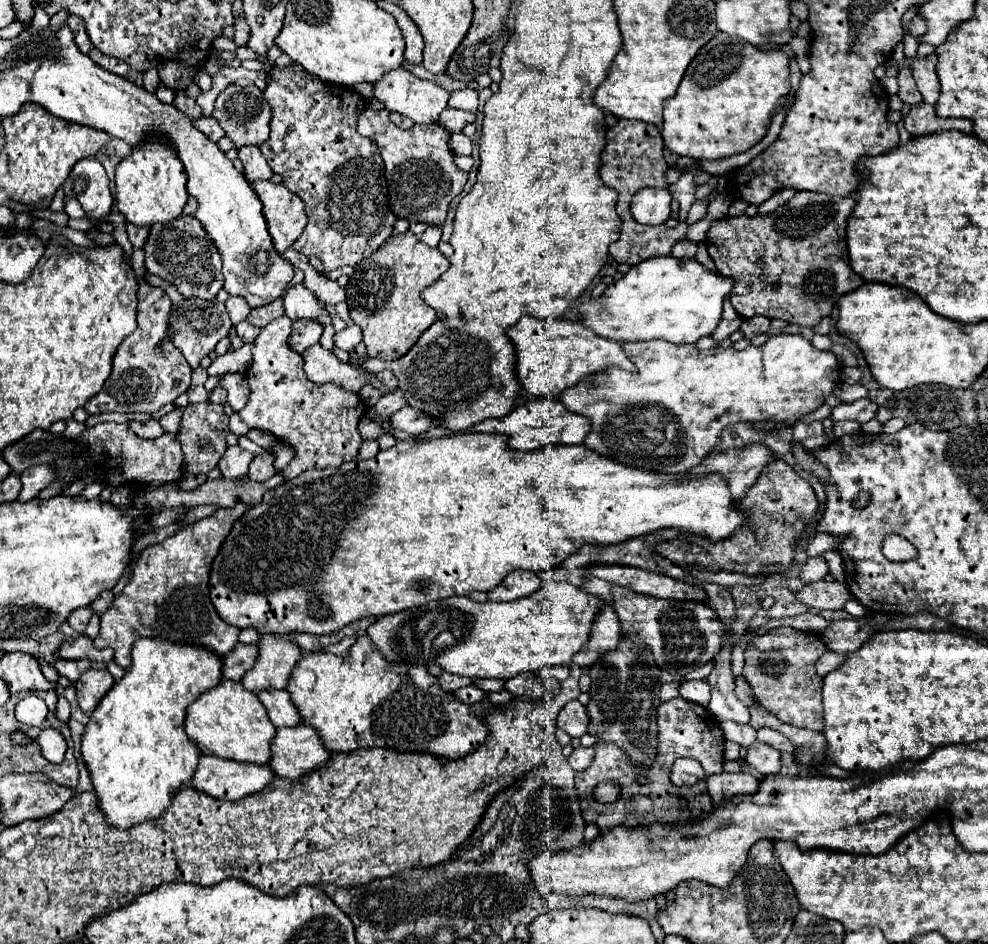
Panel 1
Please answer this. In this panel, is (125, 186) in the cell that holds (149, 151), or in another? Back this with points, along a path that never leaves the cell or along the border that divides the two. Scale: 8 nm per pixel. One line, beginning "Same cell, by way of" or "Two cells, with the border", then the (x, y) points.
Same cell, by way of (143, 188), (135, 195)

